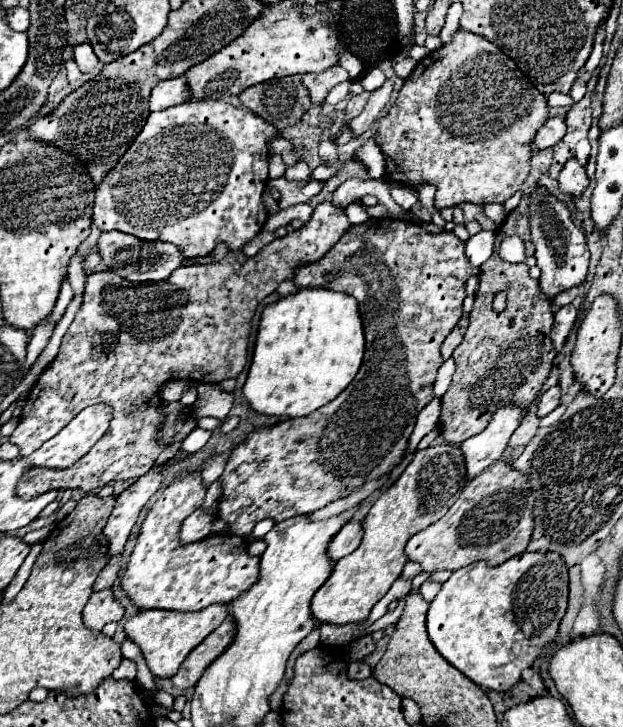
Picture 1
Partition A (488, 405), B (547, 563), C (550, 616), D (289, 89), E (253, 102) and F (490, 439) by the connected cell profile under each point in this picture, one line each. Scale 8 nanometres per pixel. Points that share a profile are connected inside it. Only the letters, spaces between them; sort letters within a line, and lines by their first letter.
A
B C
D E
F

